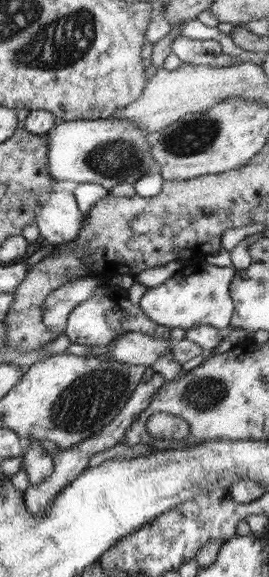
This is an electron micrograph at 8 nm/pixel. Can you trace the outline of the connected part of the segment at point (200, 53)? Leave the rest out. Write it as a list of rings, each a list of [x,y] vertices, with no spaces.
[[[184,36],[176,37],[170,48],[183,63],[193,65],[212,65],[222,54],[221,45],[216,40],[190,40]]]

